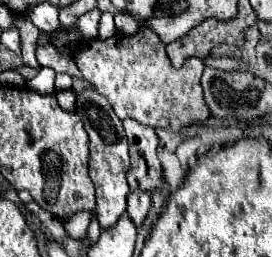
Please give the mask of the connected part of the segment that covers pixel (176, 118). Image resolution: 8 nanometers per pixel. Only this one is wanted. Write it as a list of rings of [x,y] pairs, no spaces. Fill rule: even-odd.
[[[140,27],[134,35],[116,33],[106,41],[92,39],[92,43],[80,43],[72,59],[84,79],[110,101],[120,119],[132,117],[152,129],[180,133],[184,127],[204,125],[210,117],[200,87],[204,63],[198,57],[190,57],[180,69],[172,67],[164,43],[146,27]]]

